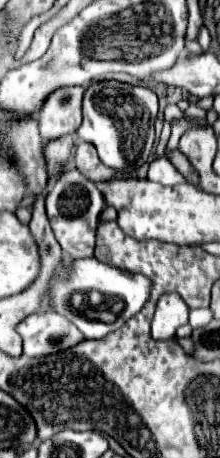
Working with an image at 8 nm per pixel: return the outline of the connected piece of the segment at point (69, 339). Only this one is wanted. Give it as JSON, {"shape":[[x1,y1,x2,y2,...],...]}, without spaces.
{"shape":[[32,314,20,322,18,328,24,340,24,354,42,358,68,350,84,340,84,334,62,314]]}

